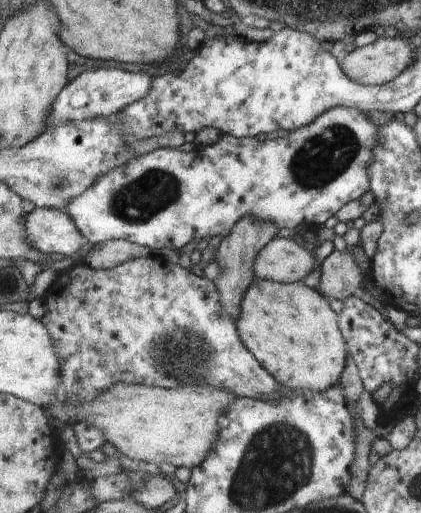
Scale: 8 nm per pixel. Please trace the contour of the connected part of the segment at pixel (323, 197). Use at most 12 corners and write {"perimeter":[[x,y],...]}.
{"perimeter":[[379,127],[157,148],[66,211],[94,245],[181,249],[246,217],[324,225]]}

